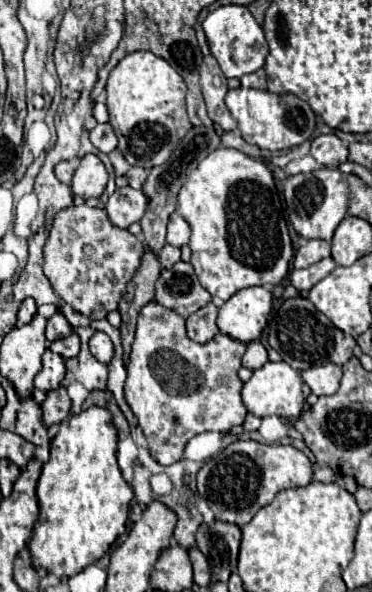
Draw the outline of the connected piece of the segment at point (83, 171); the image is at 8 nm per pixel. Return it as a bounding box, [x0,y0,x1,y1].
[71,155,107,199]

